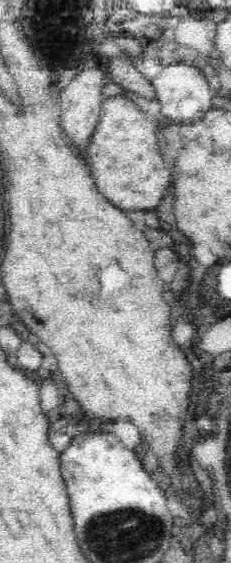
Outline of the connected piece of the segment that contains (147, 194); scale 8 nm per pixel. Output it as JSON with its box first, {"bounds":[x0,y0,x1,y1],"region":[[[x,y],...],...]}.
{"bounds":[80,96,171,212],"region":[[[114,96],[104,100],[98,123],[80,152],[95,190],[115,208],[125,212],[153,212],[171,186],[171,174],[163,162],[156,138],[156,119],[143,112],[131,99]]]}

